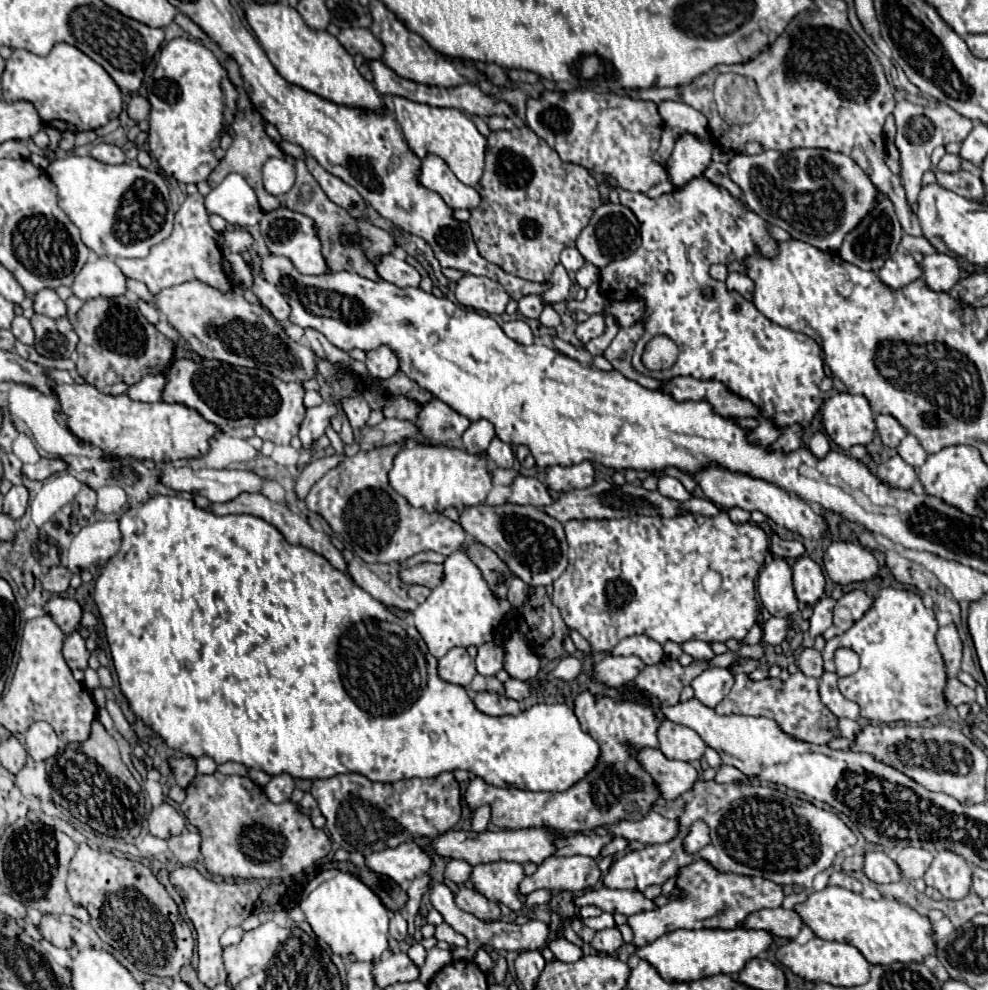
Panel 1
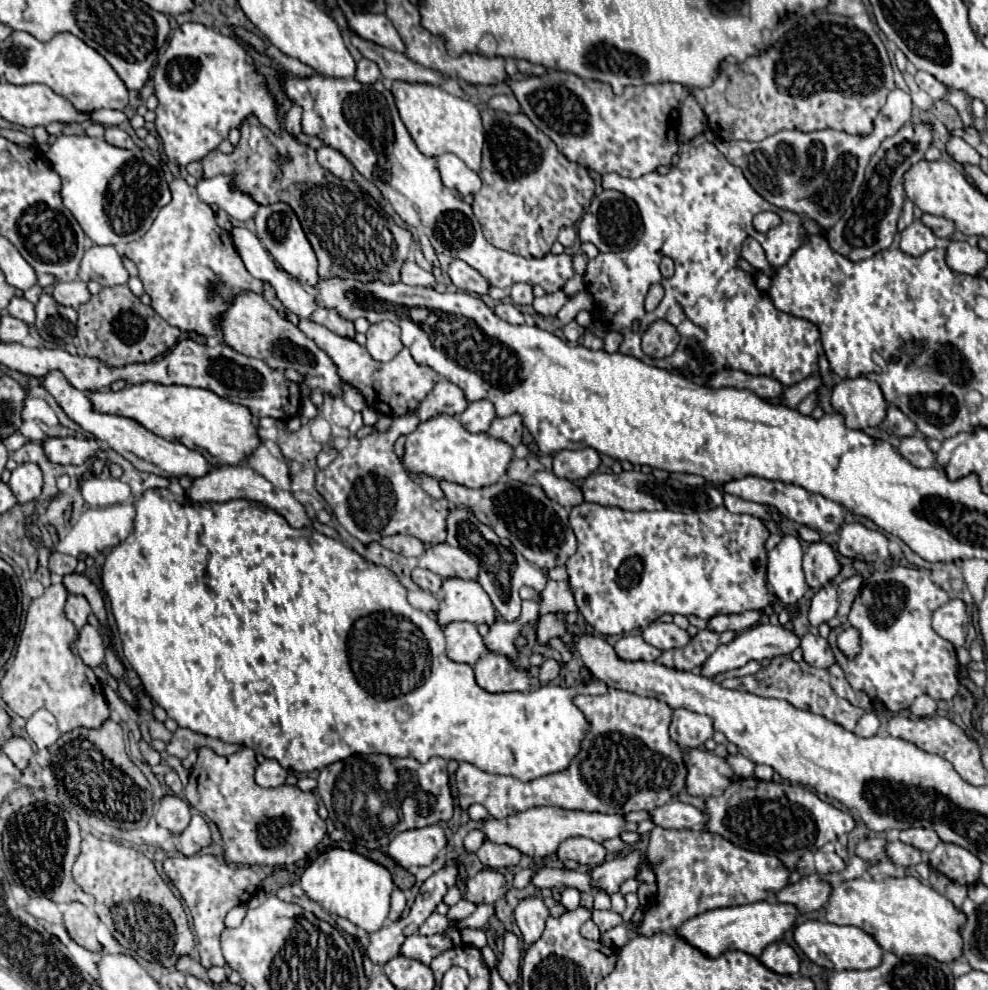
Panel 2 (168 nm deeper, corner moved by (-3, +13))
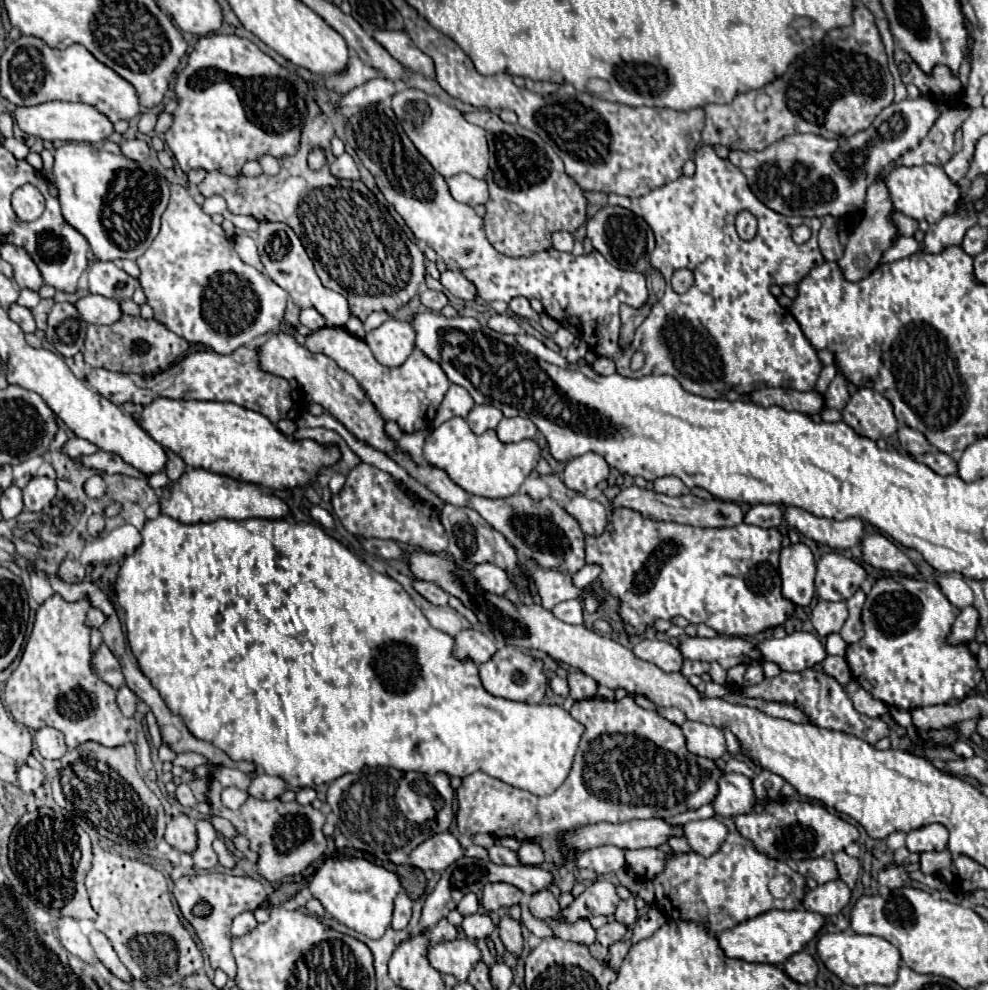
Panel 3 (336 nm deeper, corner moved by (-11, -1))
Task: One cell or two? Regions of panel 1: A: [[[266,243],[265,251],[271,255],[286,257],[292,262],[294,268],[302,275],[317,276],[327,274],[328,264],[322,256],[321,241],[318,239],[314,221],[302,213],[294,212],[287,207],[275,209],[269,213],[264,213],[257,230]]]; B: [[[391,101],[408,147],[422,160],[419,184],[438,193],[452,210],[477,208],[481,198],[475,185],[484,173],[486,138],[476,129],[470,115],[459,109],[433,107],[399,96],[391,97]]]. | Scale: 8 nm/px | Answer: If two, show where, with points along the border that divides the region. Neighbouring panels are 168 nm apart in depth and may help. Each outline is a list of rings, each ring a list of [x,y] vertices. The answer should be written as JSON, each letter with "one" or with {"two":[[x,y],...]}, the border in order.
{"A":"one","B":{"two":[[420,159],[430,153],[436,154],[459,180],[474,187]]}}

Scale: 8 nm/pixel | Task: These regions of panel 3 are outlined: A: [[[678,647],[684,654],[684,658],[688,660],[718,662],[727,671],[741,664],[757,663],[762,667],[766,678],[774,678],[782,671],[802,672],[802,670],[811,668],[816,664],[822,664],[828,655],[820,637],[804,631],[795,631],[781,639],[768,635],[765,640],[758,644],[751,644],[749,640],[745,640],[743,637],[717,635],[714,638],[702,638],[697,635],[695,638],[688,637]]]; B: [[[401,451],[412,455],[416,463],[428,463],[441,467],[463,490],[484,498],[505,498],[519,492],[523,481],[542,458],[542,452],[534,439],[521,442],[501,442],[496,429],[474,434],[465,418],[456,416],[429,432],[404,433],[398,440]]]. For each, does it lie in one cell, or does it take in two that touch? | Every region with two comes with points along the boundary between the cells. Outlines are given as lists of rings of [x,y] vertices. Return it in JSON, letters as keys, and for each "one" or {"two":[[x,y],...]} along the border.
{"A":{"two":[[756,644],[762,656],[767,660],[774,661],[782,670]]},"B":{"two":[[428,432],[422,447],[426,462]]}}

